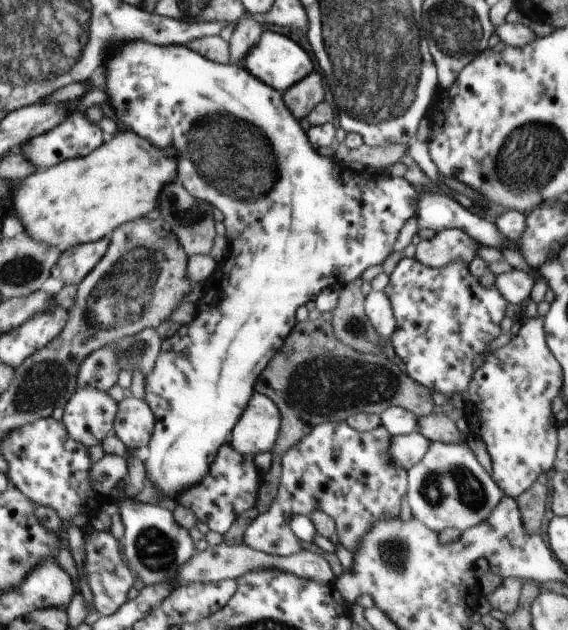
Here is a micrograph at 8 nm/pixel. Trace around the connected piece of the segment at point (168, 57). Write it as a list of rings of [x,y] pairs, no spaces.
[[[128,42],[107,58],[103,64],[105,71],[105,87],[110,105],[114,108],[115,120],[123,122],[129,130],[138,133],[149,144],[157,148],[165,148],[169,142],[179,152],[179,184],[195,198],[208,202],[212,207],[218,208],[223,215],[222,223],[225,227],[225,237],[228,239],[228,255],[215,266],[215,273],[204,284],[203,295],[196,302],[195,318],[185,326],[180,326],[174,334],[163,339],[160,351],[154,360],[153,368],[144,376],[144,401],[148,404],[154,416],[153,430],[148,440],[147,458],[143,461],[145,483],[162,492],[163,495],[174,498],[175,495],[199,484],[209,468],[223,443],[229,439],[231,428],[239,420],[241,412],[245,410],[251,394],[253,384],[258,380],[259,374],[267,366],[267,363],[277,353],[285,338],[294,328],[295,310],[304,306],[305,302],[314,298],[323,289],[345,286],[363,274],[365,268],[381,264],[385,256],[391,252],[391,246],[395,242],[397,232],[403,228],[403,224],[416,214],[416,200],[418,192],[407,183],[403,176],[392,174],[379,174],[374,171],[352,170],[344,167],[332,159],[332,156],[323,156],[319,148],[315,148],[307,138],[307,128],[303,128],[305,120],[295,117],[287,104],[283,102],[282,93],[278,93],[269,85],[255,78],[240,64],[221,64],[207,60],[181,45],[152,45],[143,42]]]

